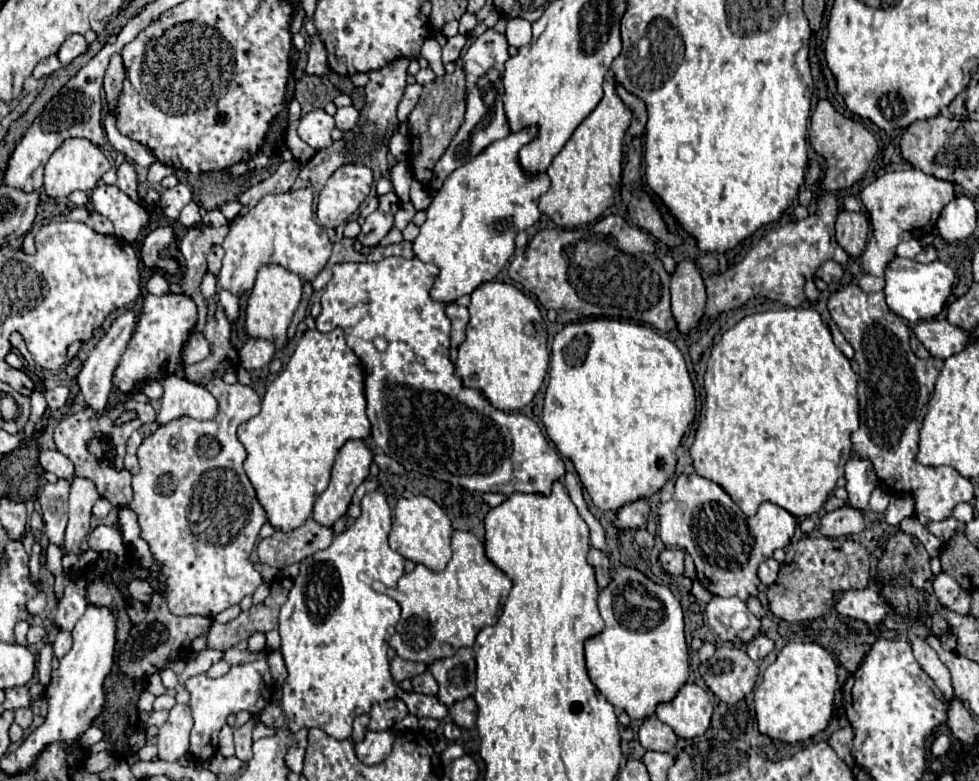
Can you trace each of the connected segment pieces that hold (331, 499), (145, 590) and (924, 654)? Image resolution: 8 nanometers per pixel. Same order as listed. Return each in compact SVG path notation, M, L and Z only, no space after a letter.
M349 439L349 441L339 449L337 459L335 459L335 465L333 465L333 471L331 471L331 483L329 483L329 487L317 497L315 507L313 507L313 519L315 519L317 523L333 525L333 523L347 511L355 489L357 489L357 487L367 479L367 475L369 475L371 463L373 463L373 451L369 449L369 445L367 445L365 439Z
M133 579L133 581L129 583L129 593L131 593L133 599L139 599L141 603L149 603L151 593L153 593L153 585L151 585L147 579L145 579L145 581Z
M913 639L911 641L911 649L913 649L913 657L917 659L917 663L921 665L921 669L935 681L935 685L943 691L943 695L947 699L953 697L953 687L951 687L951 675L947 671L947 667L939 661L937 653L923 641L923 639Z

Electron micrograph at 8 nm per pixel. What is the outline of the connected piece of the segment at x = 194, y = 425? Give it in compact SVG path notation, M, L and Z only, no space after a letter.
M223 379L207 383L219 401L219 413L211 421L179 417L149 435L139 451L139 473L133 477L135 497L129 507L137 513L141 535L163 565L167 589L163 597L175 615L213 617L237 605L263 583L249 555L259 529L267 523L255 489L243 471L245 447L237 439L237 427L261 411L261 399L249 385L227 385Z

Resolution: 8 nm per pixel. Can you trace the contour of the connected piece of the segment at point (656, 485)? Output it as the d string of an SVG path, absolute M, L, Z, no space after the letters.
M589 319L581 323L569 323L565 325L553 339L553 349L551 349L551 369L549 369L549 385L545 393L545 405L543 405L543 425L549 435L549 439L555 443L561 455L569 457L579 473L579 479L583 487L587 489L591 501L595 507L603 511L617 511L619 507L633 503L637 499L649 499L653 493L657 493L673 475L675 475L675 451L681 443L681 437L689 429L689 425L695 419L695 389L689 379L685 359L681 351L665 337L657 335L653 329L637 323L625 323L619 319Z

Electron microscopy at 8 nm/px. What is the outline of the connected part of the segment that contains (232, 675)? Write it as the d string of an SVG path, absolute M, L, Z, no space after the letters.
M257 659L245 665L235 665L231 671L219 679L209 679L207 675L195 675L185 681L185 689L191 695L189 707L193 715L193 729L191 729L191 755L197 761L209 759L217 751L217 735L219 727L227 721L229 713L237 713L241 709L257 715L273 695L273 679L269 673L269 665L265 659Z

